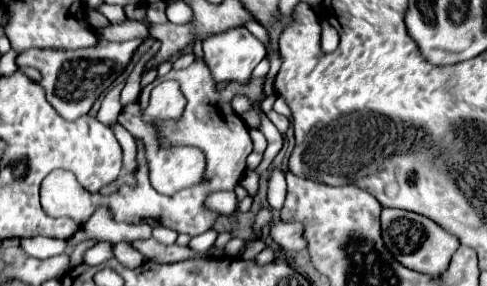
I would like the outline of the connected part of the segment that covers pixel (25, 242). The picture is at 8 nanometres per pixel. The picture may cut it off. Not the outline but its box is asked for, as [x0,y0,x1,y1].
[20,237,66,257]

